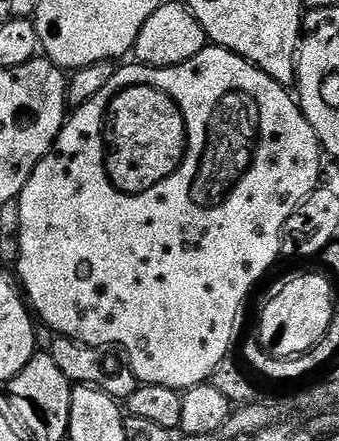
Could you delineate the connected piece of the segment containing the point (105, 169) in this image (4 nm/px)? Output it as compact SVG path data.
M209 44L206 45L204 50L201 50L195 56L191 56L191 60L187 60L178 66L155 68L140 64L132 65L125 67L122 65L118 68L115 76L111 76L111 80L98 94L91 96L91 100L87 100L87 104L76 107L68 115L65 126L59 132L55 144L49 149L47 156L43 156L43 160L35 168L35 172L31 172L31 176L27 180L19 199L19 220L21 221L19 243L21 242L21 251L17 254L17 270L21 273L22 283L20 282L20 285L23 287L24 297L31 307L32 313L38 319L41 317L54 330L52 332L54 335L73 338L76 342L81 342L85 346L118 347L129 355L129 363L135 372L138 383L146 386L159 384L163 388L184 392L192 388L192 386L208 383L212 379L217 365L224 358L230 357L231 350L229 350L229 345L233 342L233 329L237 326L237 317L241 314L241 305L244 304L245 297L252 292L253 285L276 264L277 258L280 259L282 257L281 233L287 224L287 220L295 212L295 208L299 208L299 204L303 204L303 200L307 200L307 196L311 196L311 192L318 189L320 182L317 181L321 178L323 151L321 142L317 139L315 128L311 128L311 124L305 119L305 113L301 111L298 99L286 87L280 86L275 80L271 80L271 76L267 76L267 72L263 72L259 67L251 65L247 59L240 58L235 52L224 50L221 46Z

